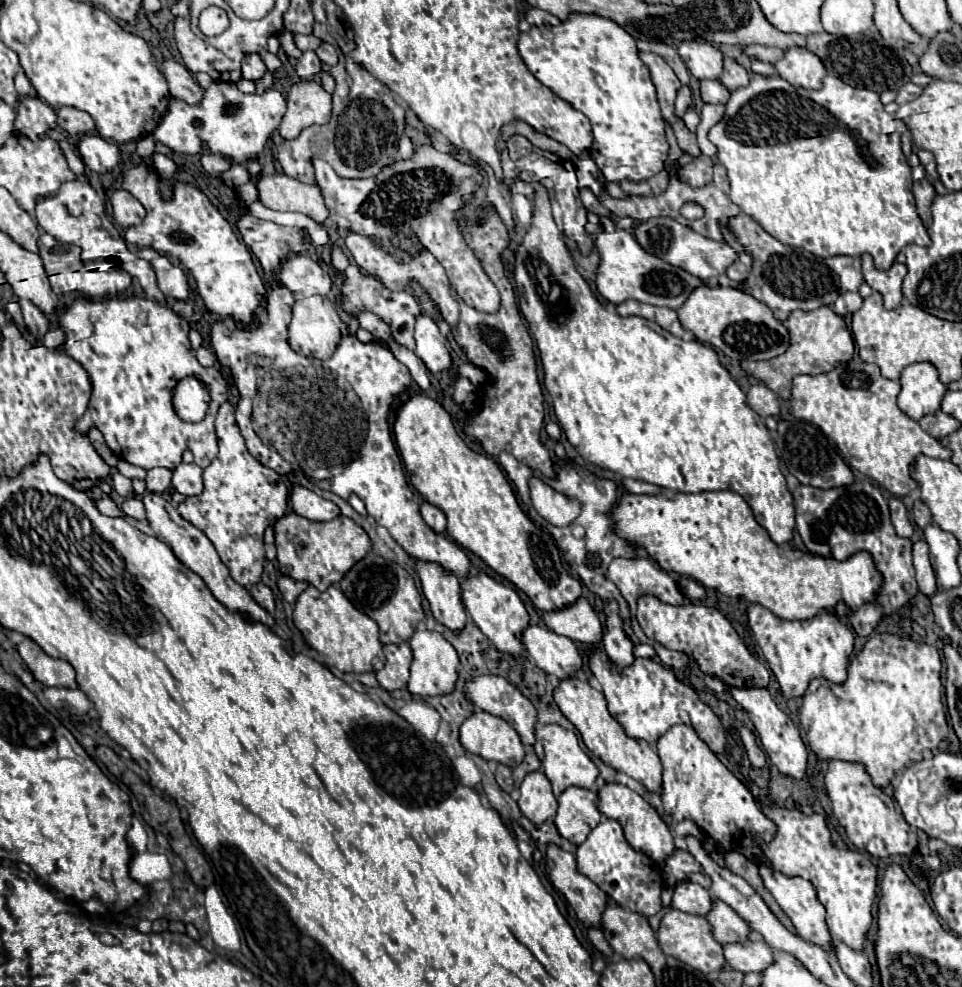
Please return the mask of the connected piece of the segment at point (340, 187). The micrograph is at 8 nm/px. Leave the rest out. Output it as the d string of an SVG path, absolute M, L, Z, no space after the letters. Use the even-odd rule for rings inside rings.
M432 145L418 147L410 161L394 161L384 167L384 183L380 177L342 179L326 161L314 159L310 163L314 165L316 185L322 191L330 219L340 229L376 237L386 247L404 251L410 251L410 245L420 243L446 269L452 289L464 299L466 305L484 313L498 311L500 293L480 267L480 261L474 257L472 249L466 247L456 223L458 209L470 203L482 183L482 173L476 165L462 163L452 155L436 151ZM410 237L416 237L416 241L410 241Z

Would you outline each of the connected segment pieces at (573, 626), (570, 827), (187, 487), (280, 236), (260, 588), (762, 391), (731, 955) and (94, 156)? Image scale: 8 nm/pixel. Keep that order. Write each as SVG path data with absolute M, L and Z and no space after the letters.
M580 597L572 607L564 611L544 613L544 623L558 635L564 635L576 643L598 645L602 641L602 623L590 603Z
M568 787L558 797L558 811L554 817L558 833L574 845L580 845L588 833L598 825L600 811L596 807L596 793L582 787Z
M180 463L174 469L172 487L182 495L200 495L202 493L202 469L194 463Z
M250 213L238 221L238 229L248 249L258 257L266 275L272 275L280 269L282 257L306 249L302 229L262 221L252 217Z
M264 583L252 585L252 587L250 587L250 595L252 595L254 601L256 601L260 607L264 607L268 613L274 611L274 595L272 595L272 591L270 591Z
M758 383L758 385L752 385L750 391L748 391L748 397L746 397L746 403L750 409L754 409L760 417L776 417L780 413L780 403L778 403L778 397L774 391L770 391L766 385Z
M744 941L744 943L726 943L724 947L724 959L726 963L734 969L734 971L764 971L764 967L768 967L768 963L772 963L772 955L774 951L764 943L752 943L752 941Z
M88 133L80 139L78 151L80 151L84 165L96 173L108 173L120 161L118 145L106 139L100 139L100 135L94 135L94 133Z

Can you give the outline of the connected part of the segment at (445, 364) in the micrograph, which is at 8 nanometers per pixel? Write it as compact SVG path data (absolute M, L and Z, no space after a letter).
M420 315L420 319L416 321L414 339L416 339L414 353L428 367L430 373L440 373L452 365L444 337L438 325L428 315Z

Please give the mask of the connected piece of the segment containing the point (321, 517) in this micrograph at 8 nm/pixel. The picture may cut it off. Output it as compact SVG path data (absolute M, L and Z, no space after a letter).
M294 487L290 493L290 503L294 513L310 519L310 521L332 521L340 515L340 509L336 503L326 501L324 497L304 489L304 487Z

